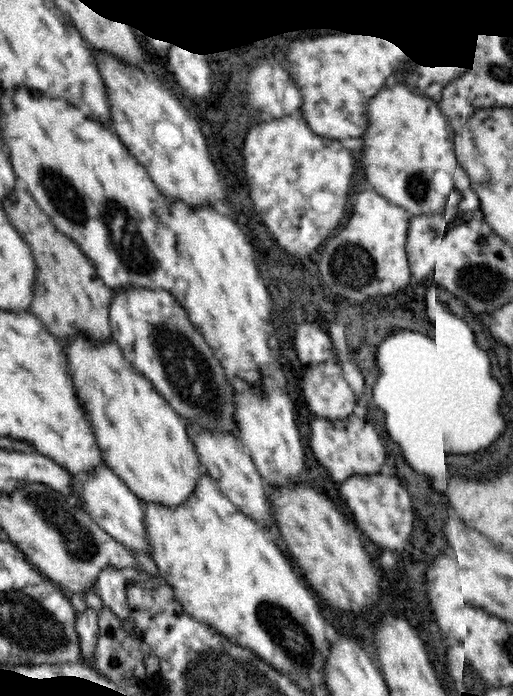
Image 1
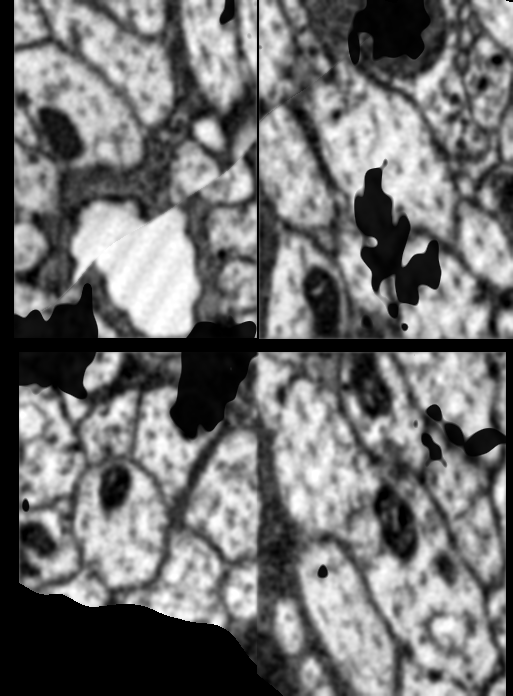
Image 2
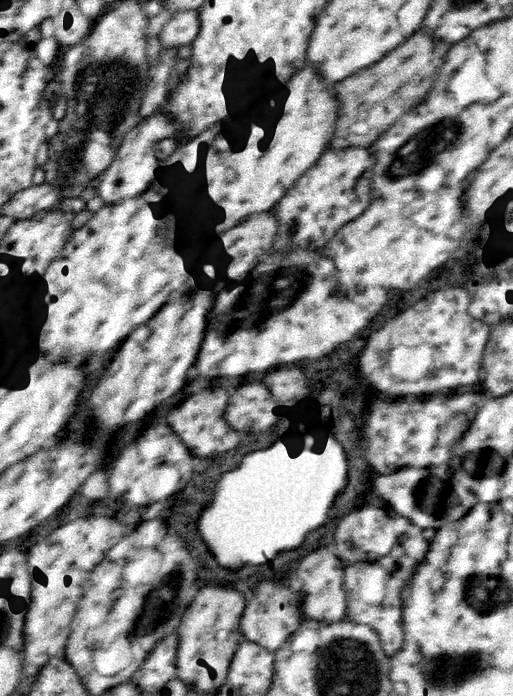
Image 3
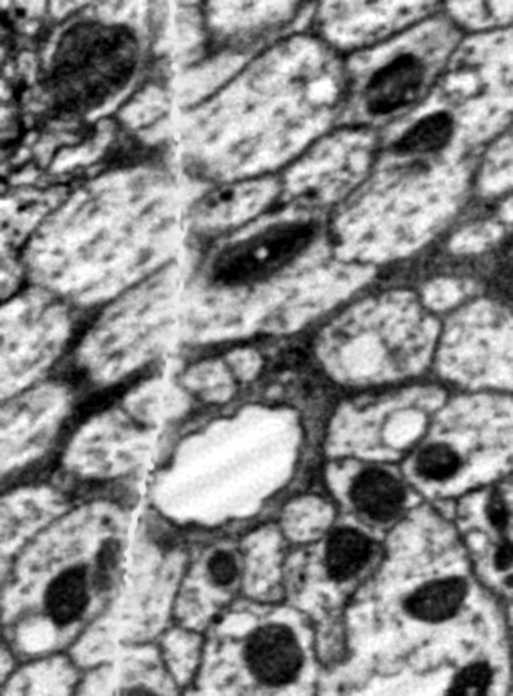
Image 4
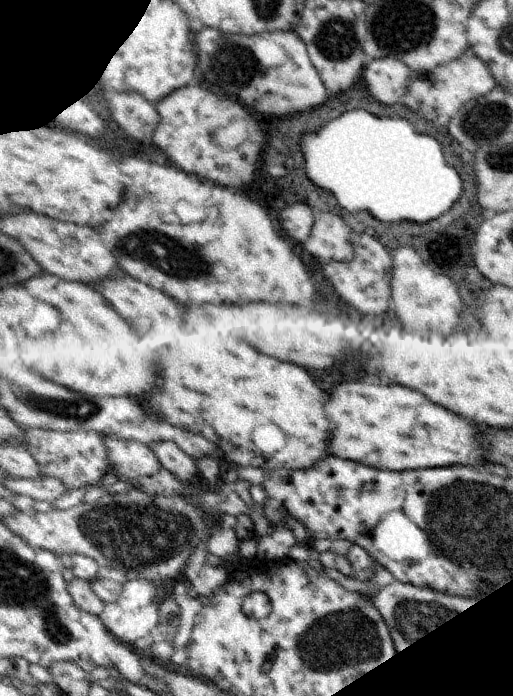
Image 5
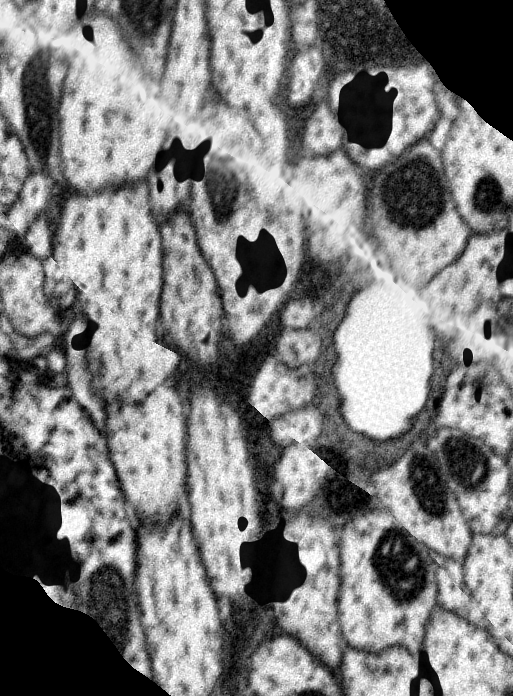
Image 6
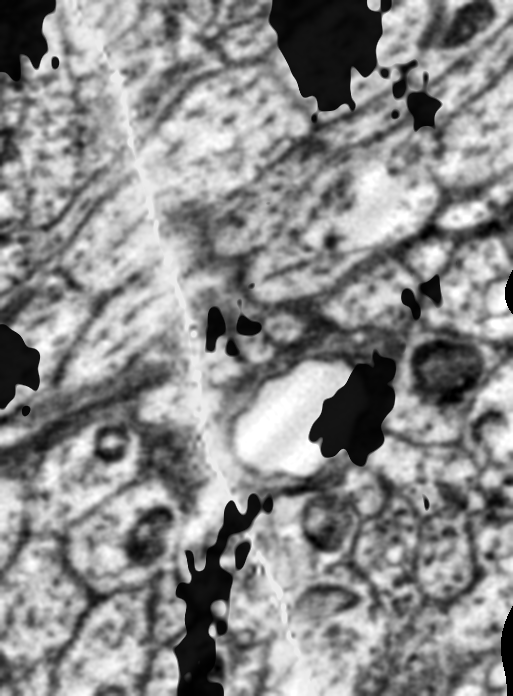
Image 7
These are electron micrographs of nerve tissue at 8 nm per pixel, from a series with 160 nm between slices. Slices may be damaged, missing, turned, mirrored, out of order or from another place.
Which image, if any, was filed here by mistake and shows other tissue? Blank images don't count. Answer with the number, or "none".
none

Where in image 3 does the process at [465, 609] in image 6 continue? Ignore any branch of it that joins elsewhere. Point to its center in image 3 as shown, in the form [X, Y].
[161, 666]

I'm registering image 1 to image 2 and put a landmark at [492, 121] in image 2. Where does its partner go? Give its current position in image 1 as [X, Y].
[102, 601]

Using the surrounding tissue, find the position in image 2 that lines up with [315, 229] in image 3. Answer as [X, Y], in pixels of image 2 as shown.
[372, 430]

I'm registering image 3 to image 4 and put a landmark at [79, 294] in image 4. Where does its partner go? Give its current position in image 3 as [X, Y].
[119, 308]

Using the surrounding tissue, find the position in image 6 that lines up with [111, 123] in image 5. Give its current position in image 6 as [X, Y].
[315, 106]

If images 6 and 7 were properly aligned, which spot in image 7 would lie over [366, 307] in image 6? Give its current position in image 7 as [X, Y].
[319, 386]

